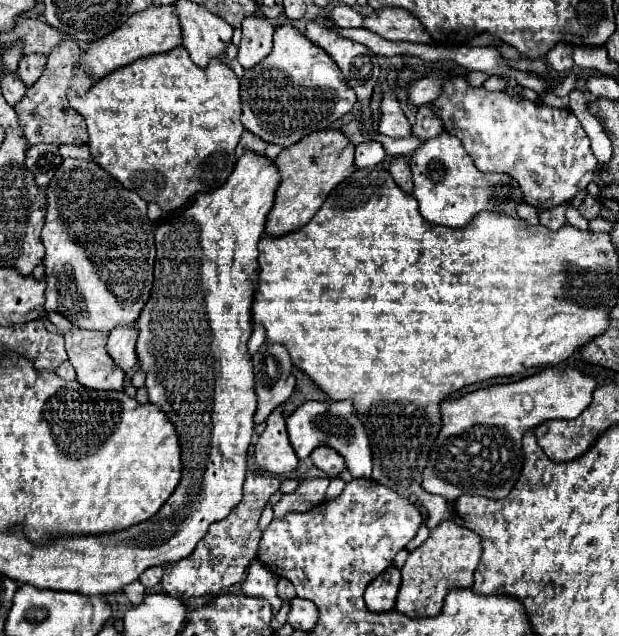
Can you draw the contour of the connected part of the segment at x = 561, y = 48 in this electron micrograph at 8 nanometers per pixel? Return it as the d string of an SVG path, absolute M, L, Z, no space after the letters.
M561 42L561 44L553 46L547 52L545 58L547 58L547 62L551 64L553 70L557 70L557 72L569 72L573 68L573 56L571 54L573 54L573 46Z

